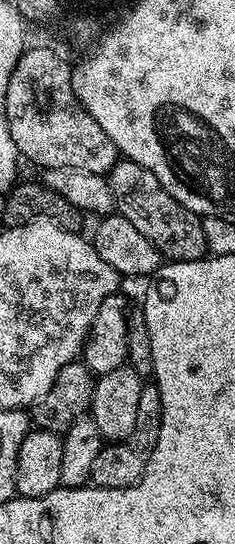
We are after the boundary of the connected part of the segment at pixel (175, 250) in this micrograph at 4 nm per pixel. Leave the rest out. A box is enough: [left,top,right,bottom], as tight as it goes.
[106,160,207,262]

